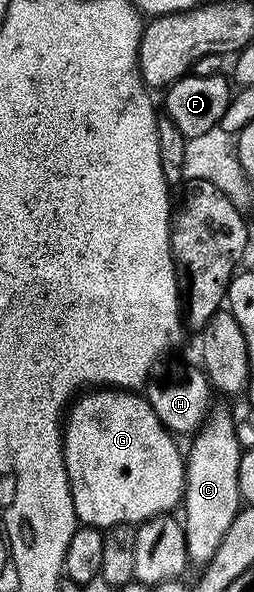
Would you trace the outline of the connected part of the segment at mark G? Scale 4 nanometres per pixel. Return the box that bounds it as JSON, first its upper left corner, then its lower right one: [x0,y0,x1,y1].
[63,387,184,530]

